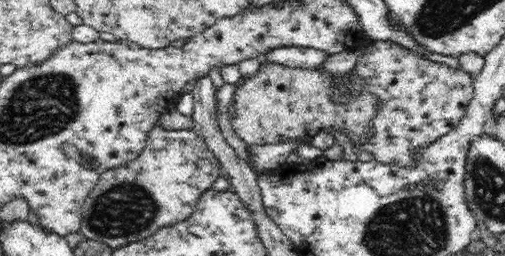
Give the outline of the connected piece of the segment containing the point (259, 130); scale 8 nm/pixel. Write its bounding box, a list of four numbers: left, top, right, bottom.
[231,61,381,145]

